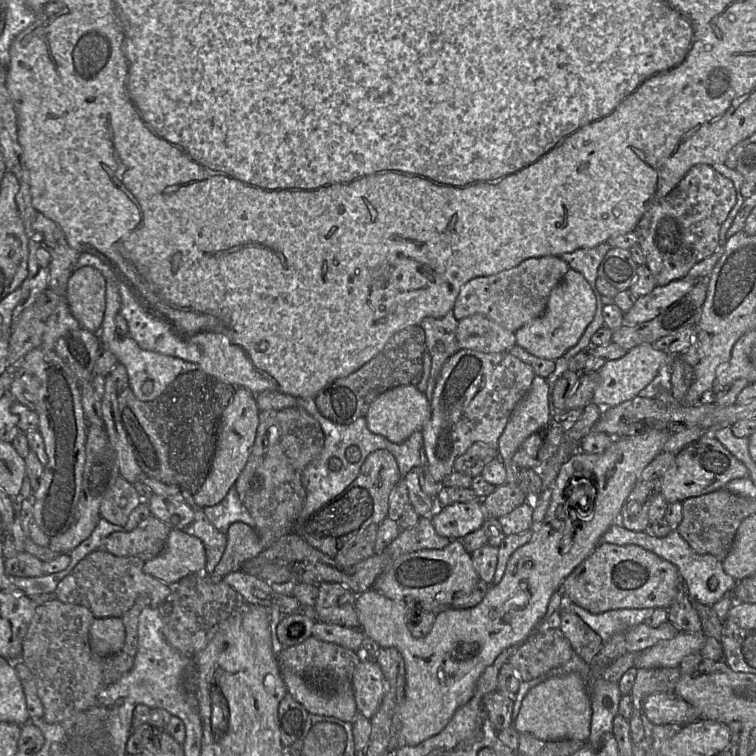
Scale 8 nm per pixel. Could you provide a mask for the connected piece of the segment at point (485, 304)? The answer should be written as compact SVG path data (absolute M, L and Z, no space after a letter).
M542 256L528 258L518 266L494 275L473 278L462 286L453 307L454 316L459 321L481 314L515 333L545 312L551 291L561 283L569 269L558 256Z

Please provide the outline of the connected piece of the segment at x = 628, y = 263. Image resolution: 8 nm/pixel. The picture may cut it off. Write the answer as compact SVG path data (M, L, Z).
M611 248L599 265L598 275L618 291L623 291L636 281L637 268L629 249Z

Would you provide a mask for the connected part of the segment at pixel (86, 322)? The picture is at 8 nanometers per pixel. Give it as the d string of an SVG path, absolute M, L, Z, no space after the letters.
M92 266L74 270L68 280L66 298L81 328L96 334L106 305L106 279L102 273Z

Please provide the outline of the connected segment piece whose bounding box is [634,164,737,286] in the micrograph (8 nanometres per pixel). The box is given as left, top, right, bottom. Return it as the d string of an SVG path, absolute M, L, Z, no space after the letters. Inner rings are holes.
M693 166L679 184L653 204L639 220L634 232L646 257L646 265L657 286L684 279L698 262L721 245L720 229L737 201L733 182L712 166Z

